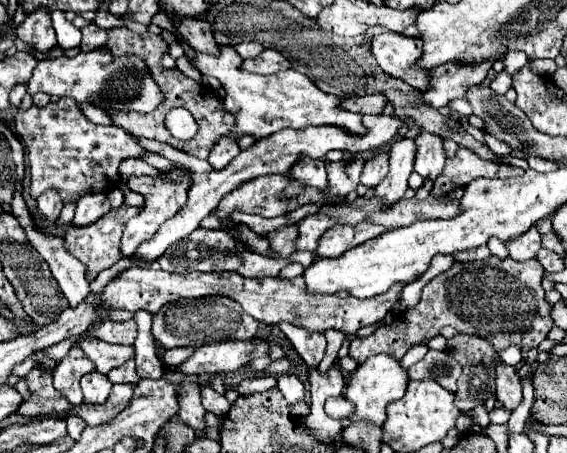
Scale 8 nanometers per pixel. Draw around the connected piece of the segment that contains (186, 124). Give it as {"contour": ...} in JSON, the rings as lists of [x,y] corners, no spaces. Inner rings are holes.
{"contour":[[[173,109],[167,113],[165,127],[171,131],[177,139],[193,139],[197,135],[197,123],[193,123],[193,117],[185,109]]]}

